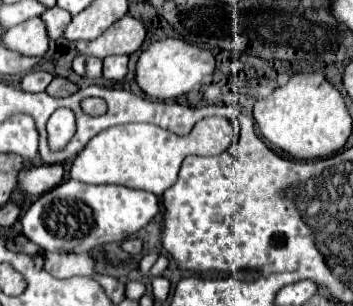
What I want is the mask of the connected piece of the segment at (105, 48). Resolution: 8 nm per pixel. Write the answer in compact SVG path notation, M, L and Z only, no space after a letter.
M123 16L115 26L107 28L99 38L77 42L79 54L89 54L95 58L107 58L111 54L133 54L141 48L145 40L145 26L133 16Z

